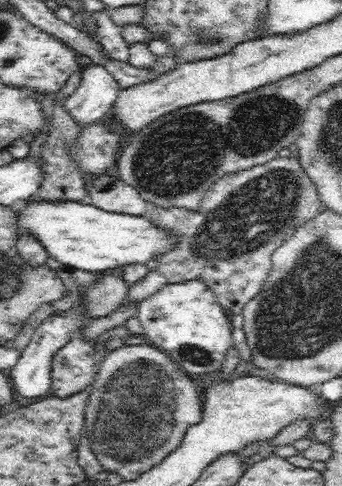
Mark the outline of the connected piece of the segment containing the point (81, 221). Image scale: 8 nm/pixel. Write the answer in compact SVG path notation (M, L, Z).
M39 200L27 203L22 212L18 212L18 225L20 232L32 234L48 252L48 257L53 257L61 264L71 269L101 273L108 269L129 266L129 263L147 263L153 255L171 250L176 245L174 234L155 226L147 216L133 216L101 210L87 201L45 201Z

